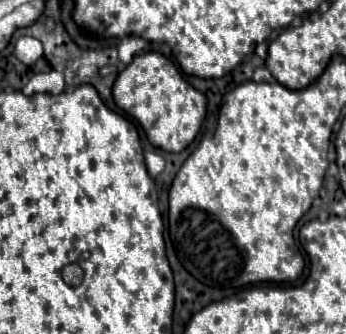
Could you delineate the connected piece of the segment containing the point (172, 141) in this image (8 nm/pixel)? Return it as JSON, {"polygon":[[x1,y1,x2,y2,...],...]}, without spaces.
{"polygon":[[154,51,132,59,132,63,116,77,112,97,122,111,142,125,154,147,172,153,184,151,196,139,206,115,206,97,180,75,170,59]]}

